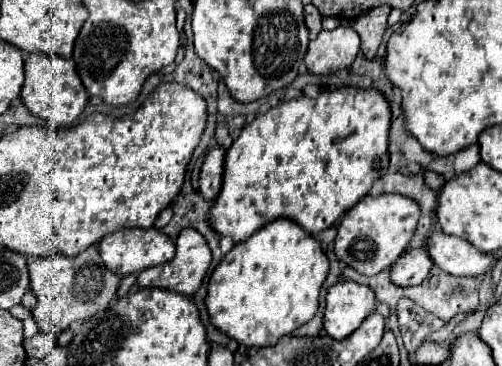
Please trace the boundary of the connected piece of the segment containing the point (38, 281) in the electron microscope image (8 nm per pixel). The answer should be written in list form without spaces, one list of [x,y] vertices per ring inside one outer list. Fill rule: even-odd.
[[[89,247],[87,251],[83,251],[77,257],[51,255],[47,259],[31,259],[31,263],[29,263],[29,277],[31,277],[31,293],[37,297],[37,305],[31,311],[33,319],[37,321],[41,333],[49,333],[49,335],[55,335],[55,337],[59,337],[71,323],[89,319],[95,313],[105,311],[111,305],[111,301],[115,299],[115,293],[117,293],[117,287],[119,287],[117,275],[113,275],[105,267],[105,263],[101,263],[97,247]]]

